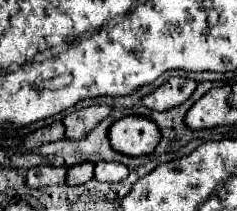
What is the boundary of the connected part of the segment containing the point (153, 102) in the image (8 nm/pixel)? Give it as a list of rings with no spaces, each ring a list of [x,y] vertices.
[[[169,78],[155,92],[147,94],[143,98],[143,104],[151,110],[163,112],[163,110],[183,104],[193,94],[195,88],[197,88],[197,82],[191,78]]]

